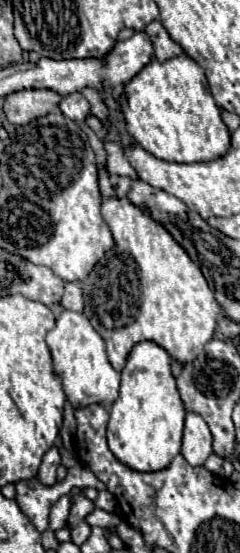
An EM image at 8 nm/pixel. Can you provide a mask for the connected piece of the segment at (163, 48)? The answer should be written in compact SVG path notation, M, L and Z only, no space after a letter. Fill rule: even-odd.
M151 22L151 24L147 24L147 26L143 28L143 32L149 36L149 40L151 40L151 44L153 44L153 52L155 52L155 58L153 58L153 60L165 62L165 60L169 60L169 58L173 58L173 56L183 54L181 46L175 44L175 42L169 38L169 34L167 34L167 30L163 28L161 22Z

